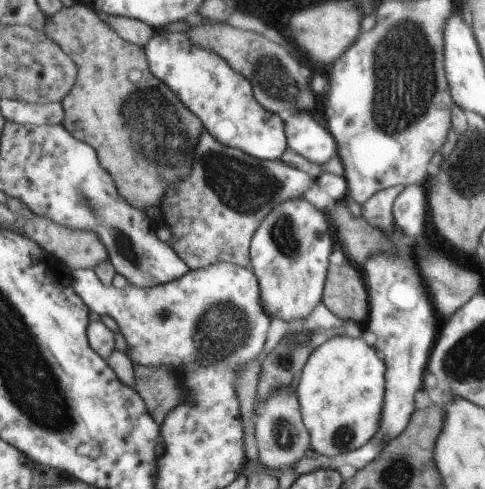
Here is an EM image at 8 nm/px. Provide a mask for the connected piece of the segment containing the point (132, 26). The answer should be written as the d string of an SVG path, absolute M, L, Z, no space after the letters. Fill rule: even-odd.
M97 10L95 12L97 12L103 22L106 22L112 29L115 29L121 37L139 46L145 47L155 33L155 29L151 25L136 18L110 15Z

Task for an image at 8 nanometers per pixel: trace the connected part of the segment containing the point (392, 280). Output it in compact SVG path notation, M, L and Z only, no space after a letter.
M401 248L397 258L399 260L387 254L375 254L363 264L367 282L371 282L371 318L367 318L367 328L375 334L375 350L387 358L383 412L376 434L381 445L386 445L406 428L414 412L413 394L423 389L426 381L421 382L421 376L435 338L435 316L419 274L415 268L403 268L415 266L409 248Z

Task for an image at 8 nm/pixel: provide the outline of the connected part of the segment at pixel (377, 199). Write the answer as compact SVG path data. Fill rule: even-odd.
M393 185L386 189L373 193L362 205L361 216L363 220L381 230L381 232L391 232L393 230L393 218L391 218L391 206L395 197L404 189L404 186Z

